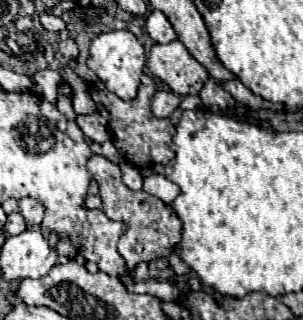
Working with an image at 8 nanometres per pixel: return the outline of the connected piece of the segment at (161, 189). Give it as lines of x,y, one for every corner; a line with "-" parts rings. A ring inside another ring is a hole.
152,173
148,177
144,177
144,187
142,187
146,193
162,199
166,205
170,205
176,195
180,193
180,187
172,181
168,181
164,175
158,175
158,173

